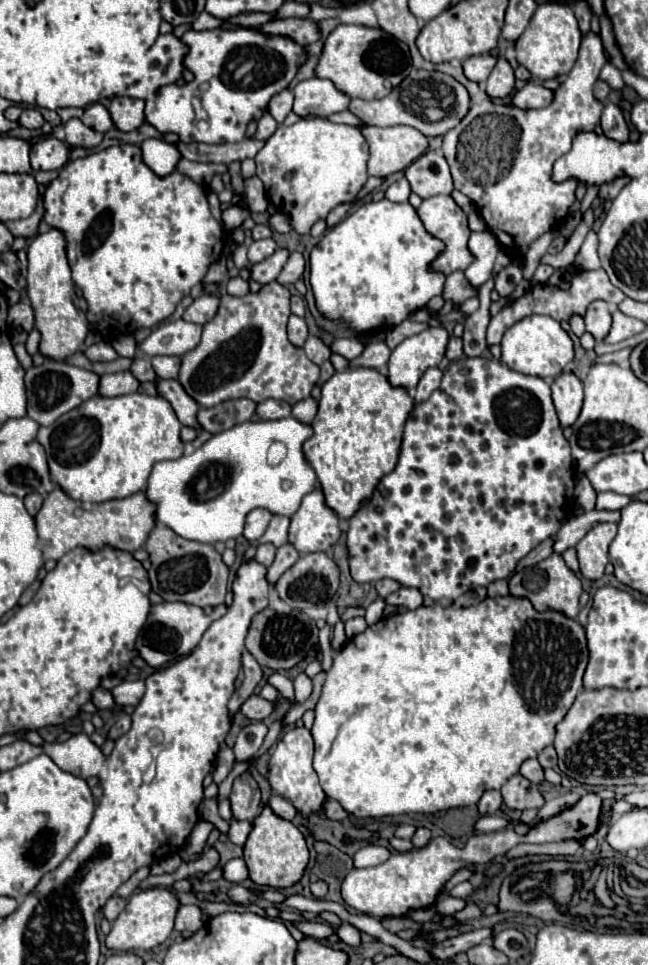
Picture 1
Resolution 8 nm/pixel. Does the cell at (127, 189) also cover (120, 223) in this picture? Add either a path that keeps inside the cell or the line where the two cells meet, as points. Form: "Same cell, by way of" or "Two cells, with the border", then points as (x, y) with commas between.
Same cell, by way of (134, 195), (118, 223)

